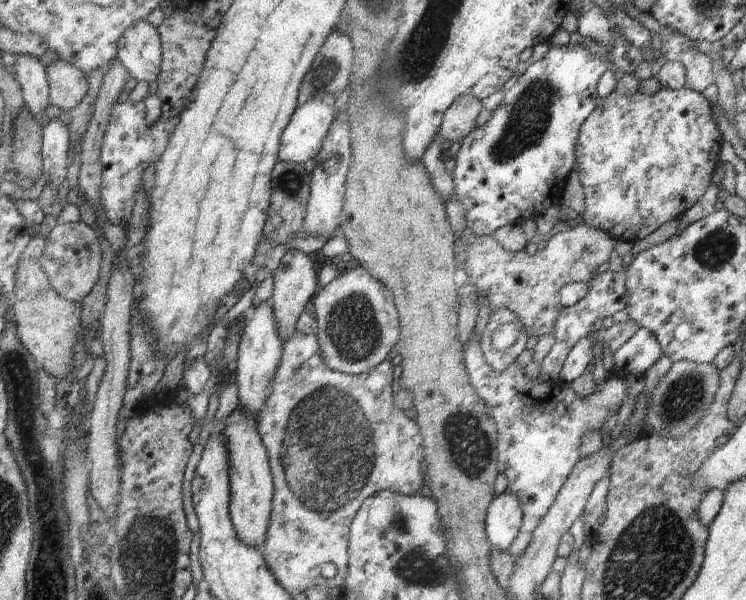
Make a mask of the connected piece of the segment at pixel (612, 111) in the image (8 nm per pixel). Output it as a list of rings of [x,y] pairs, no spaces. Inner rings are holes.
[[[660,86],[654,94],[636,91],[608,99],[580,128],[575,172],[584,197],[584,210],[578,221],[604,231],[617,241],[635,244],[652,234],[661,224],[678,219],[697,203],[719,164],[722,142],[712,118],[711,105],[700,93],[687,86],[681,89]]]

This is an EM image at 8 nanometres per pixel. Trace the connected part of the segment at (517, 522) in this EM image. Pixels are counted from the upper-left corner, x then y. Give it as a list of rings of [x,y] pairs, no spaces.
[[[508,490],[493,500],[488,511],[486,528],[493,548],[509,553],[523,526],[524,513],[519,500]]]

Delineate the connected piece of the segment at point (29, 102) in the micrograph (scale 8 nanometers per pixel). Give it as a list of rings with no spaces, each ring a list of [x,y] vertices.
[[[19,55],[12,72],[20,84],[26,106],[43,126],[47,125],[49,119],[44,112],[51,100],[48,73],[43,62],[32,55]]]

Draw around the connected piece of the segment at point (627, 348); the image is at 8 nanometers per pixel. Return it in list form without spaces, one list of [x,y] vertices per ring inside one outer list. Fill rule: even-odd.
[[[639,327],[625,344],[613,352],[613,375],[616,378],[641,377],[662,356],[656,339]]]

